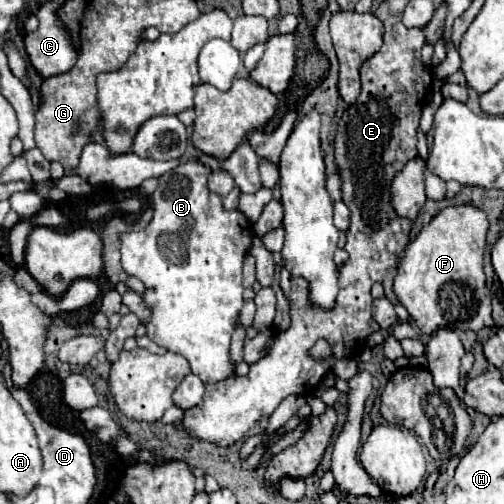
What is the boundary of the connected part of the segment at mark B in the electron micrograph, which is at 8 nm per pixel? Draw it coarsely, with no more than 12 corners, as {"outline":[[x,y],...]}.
{"outline":[[180,162],[122,236],[146,336],[202,382],[230,338],[254,232]]}

